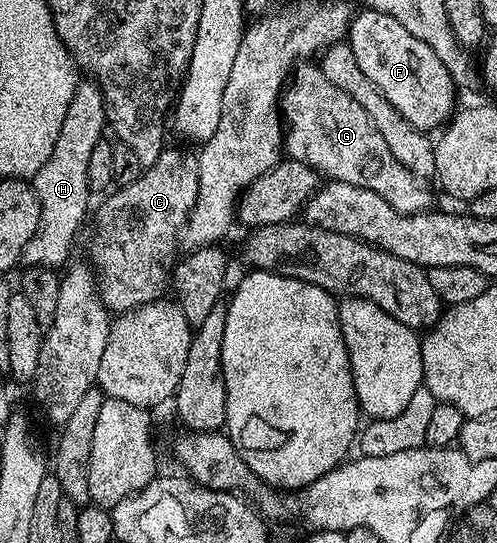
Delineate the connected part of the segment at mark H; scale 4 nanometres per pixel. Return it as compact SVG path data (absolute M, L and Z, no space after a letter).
M82 80L71 99L67 119L63 119L59 139L55 139L55 147L47 163L43 163L41 170L31 178L32 187L41 204L41 218L32 239L25 244L23 261L26 266L45 265L56 270L57 265L64 266L70 260L69 248L85 221L85 212L88 211L91 200L87 183L87 162L91 160L95 143L103 140L104 133L101 132L106 132L106 129L105 100L101 89L92 80Z

